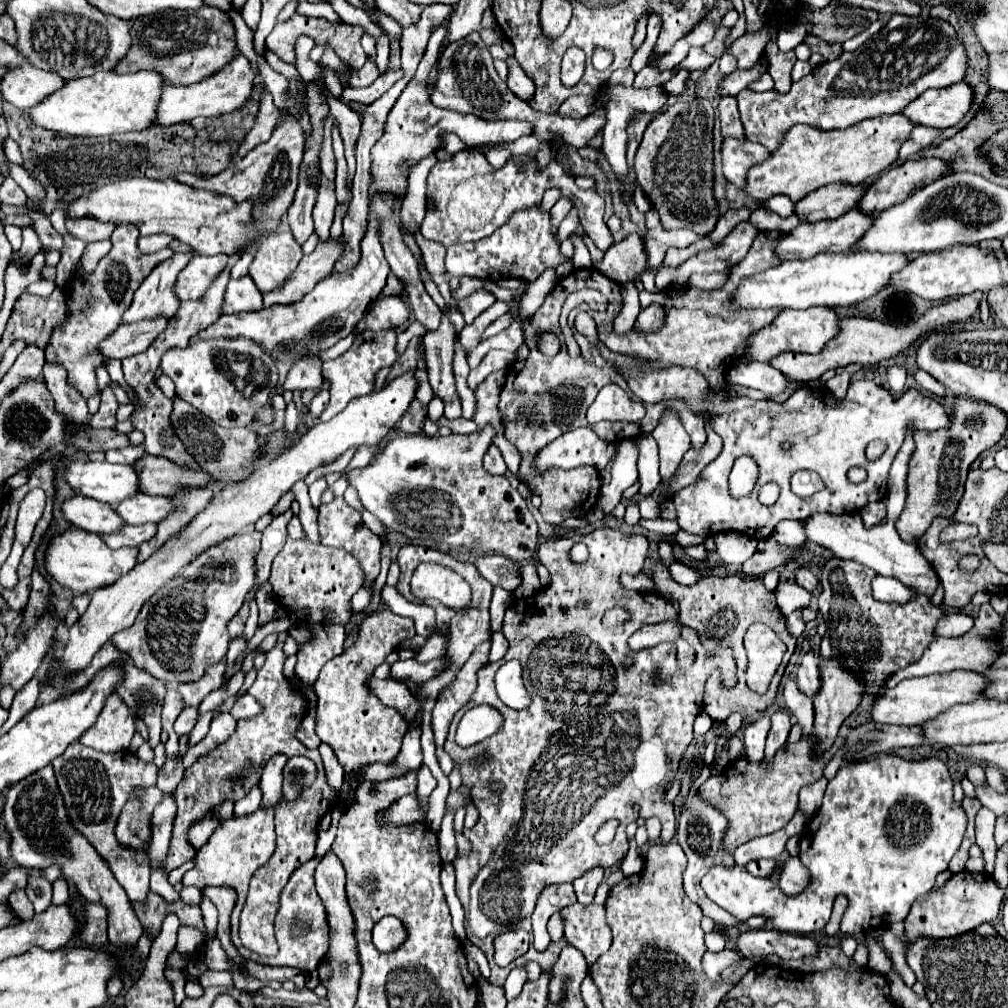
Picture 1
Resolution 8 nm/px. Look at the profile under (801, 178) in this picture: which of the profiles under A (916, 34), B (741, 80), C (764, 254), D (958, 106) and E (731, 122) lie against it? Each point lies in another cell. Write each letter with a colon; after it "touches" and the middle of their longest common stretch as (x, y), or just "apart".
A: touches (831, 129)
B: apart
C: apart
D: touches (907, 118)
E: apart

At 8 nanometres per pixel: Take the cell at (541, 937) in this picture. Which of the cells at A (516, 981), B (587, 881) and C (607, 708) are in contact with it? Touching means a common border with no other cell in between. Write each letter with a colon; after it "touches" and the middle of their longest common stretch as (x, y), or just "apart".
A: apart
B: touches (574, 891)
C: touches (543, 889)

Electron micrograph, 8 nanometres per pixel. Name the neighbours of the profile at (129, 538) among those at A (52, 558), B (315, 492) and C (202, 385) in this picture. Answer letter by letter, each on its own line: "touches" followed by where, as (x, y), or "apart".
A: touches (115, 548)
B: apart
C: apart

